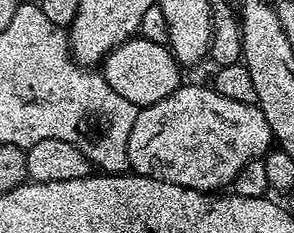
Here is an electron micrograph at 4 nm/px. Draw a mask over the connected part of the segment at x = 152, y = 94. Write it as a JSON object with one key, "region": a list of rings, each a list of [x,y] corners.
{"region":[[[139,35],[131,37],[117,49],[111,49],[102,62],[102,75],[122,99],[130,99],[137,107],[152,105],[166,99],[182,84],[182,66],[167,45],[150,43],[150,39]]]}

